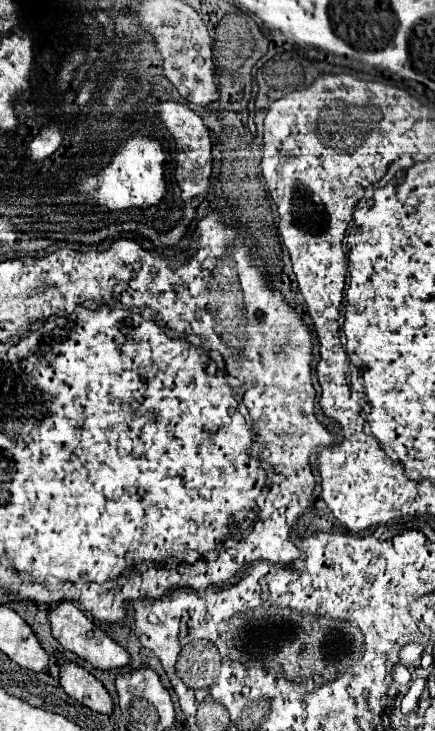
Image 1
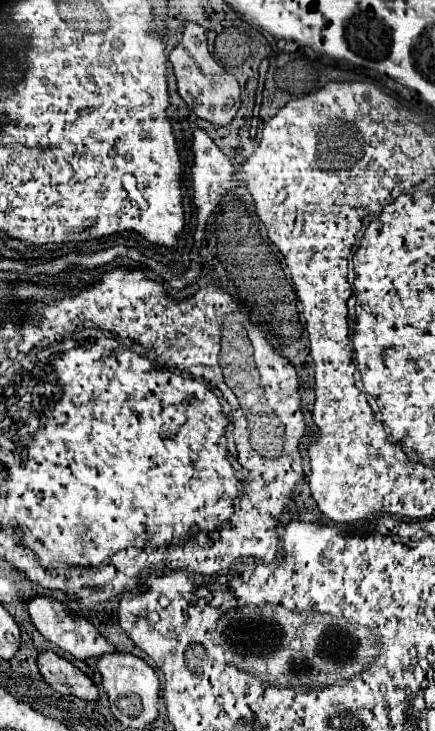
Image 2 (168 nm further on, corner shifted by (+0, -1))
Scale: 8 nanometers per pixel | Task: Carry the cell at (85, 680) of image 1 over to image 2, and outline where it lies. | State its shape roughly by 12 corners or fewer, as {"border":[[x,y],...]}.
{"border":[[54,651],[38,653],[38,671],[62,695],[98,699],[88,675]]}

